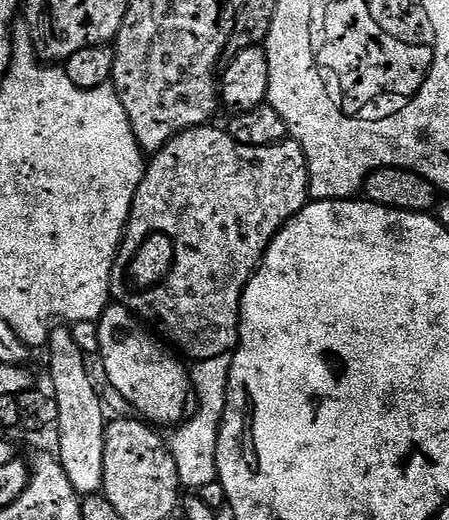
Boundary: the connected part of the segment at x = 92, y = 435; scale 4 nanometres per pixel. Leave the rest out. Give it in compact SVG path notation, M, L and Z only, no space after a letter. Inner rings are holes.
M57 326L49 333L49 376L53 379L51 395L57 399L59 418L55 425L57 432L56 455L67 474L67 482L78 496L88 498L100 493L105 487L105 416L99 395L99 388L89 381L89 372L85 369L85 356L77 345L77 340L65 326Z

